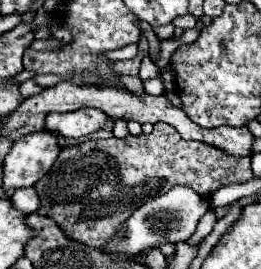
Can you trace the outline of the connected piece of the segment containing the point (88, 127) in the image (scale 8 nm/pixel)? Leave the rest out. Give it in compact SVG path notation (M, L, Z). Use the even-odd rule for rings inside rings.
M79 109L73 113L51 113L45 119L45 125L49 131L55 131L63 137L85 137L105 127L107 121L117 121L115 117L109 117L107 113L99 109Z

